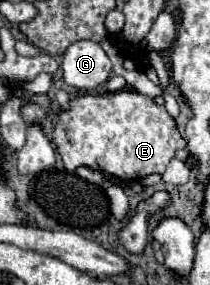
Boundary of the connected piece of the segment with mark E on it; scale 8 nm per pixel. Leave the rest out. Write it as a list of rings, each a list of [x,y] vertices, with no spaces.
[[[119,90],[115,94],[81,94],[71,98],[71,110],[61,110],[55,118],[55,132],[51,138],[69,172],[85,164],[119,180],[139,180],[153,172],[163,174],[175,152],[185,148],[185,140],[177,132],[175,120],[167,114],[167,110],[135,90]]]

